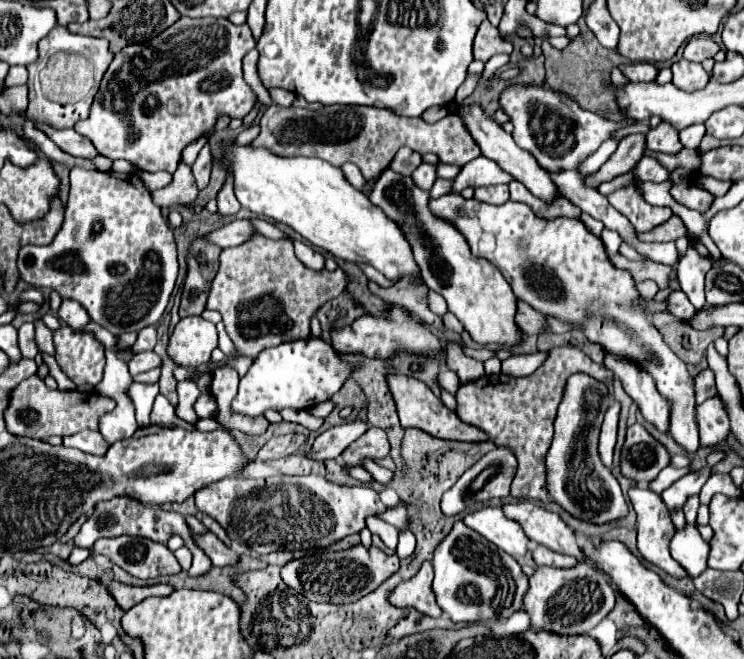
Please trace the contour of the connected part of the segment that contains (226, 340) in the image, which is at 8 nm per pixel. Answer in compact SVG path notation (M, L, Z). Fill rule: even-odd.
M219 322L217 324L217 332L219 332L219 348L229 356L229 354L233 354L233 350L235 350L235 346L233 346L233 342L231 342L231 338L229 338L229 334L227 334L227 330L225 330L225 324L223 322Z

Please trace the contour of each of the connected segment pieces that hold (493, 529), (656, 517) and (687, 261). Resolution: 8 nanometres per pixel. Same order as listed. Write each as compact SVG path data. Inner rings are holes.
M487 506L473 514L467 514L463 522L495 546L503 548L513 558L521 558L529 550L529 538L525 536L523 528L517 522L509 520L499 506Z
M633 486L633 488L629 488L629 500L631 500L631 504L633 504L635 512L637 512L637 546L639 546L639 552L649 562L653 562L655 566L659 566L665 572L669 572L671 576L677 576L677 578L687 576L687 572L679 564L675 564L675 560L669 554L669 542L671 542L671 538L675 534L675 526L671 522L671 516L667 512L667 506L663 504L661 496L655 494L649 488Z
M691 248L685 252L685 256L680 259L679 266L679 282L681 282L681 290L687 294L689 302L701 310L707 302L705 302L705 292L703 292L703 282L705 282L705 274L711 270L713 260L711 256L701 256L697 254L695 248Z

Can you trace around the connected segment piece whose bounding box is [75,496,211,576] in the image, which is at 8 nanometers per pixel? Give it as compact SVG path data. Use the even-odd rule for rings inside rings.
M117 496L113 500L105 500L105 502L95 504L93 514L87 518L87 522L81 526L79 534L75 536L75 544L81 546L81 548L91 548L95 544L95 540L99 540L99 538L115 538L115 536L123 536L123 534L127 534L127 536L143 536L143 538L163 542L163 544L169 540L169 536L179 534L185 540L185 546L193 552L193 566L189 568L189 574L191 576L201 576L211 568L211 560L199 548L195 548L193 534L191 534L189 526L185 524L185 518L179 512L163 510L163 508L151 506L151 504L145 506L139 500L129 498L129 496Z

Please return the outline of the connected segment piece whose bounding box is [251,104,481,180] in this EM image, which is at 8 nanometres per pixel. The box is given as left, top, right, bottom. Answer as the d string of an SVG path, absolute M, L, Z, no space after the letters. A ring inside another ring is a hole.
M273 104L261 116L261 134L251 142L251 146L265 146L279 156L321 158L321 160L325 160L337 168L343 166L345 162L353 162L361 170L365 180L371 180L375 176L379 176L385 168L389 168L395 152L401 146L409 146L411 150L415 150L419 154L431 152L431 154L439 156L439 160L443 164L459 164L461 166L461 164L467 164L467 162L481 156L479 146L475 144L471 134L467 134L461 118L455 112L447 114L443 120L439 120L435 124L427 124L421 118L401 118L401 116L395 116L393 112L369 108L369 106L323 106L315 112L311 112L311 110L303 110L303 108L283 108L283 106Z

